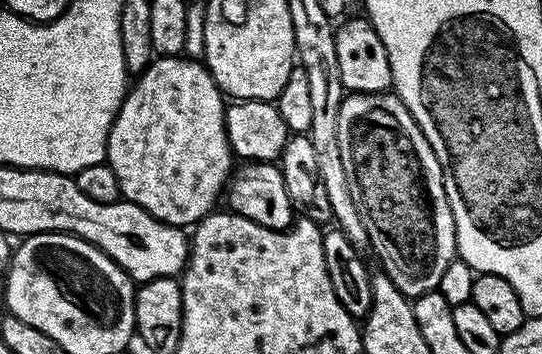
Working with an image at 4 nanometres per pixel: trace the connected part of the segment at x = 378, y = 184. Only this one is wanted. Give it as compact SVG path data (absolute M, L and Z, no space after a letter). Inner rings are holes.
M384 92L382 94L353 94L348 93L340 104L340 114L337 116L337 140L340 141L341 163L344 164L341 177L349 180L349 192L357 204L357 212L365 224L367 241L370 249L379 253L379 262L382 269L389 276L389 280L402 294L406 294L408 299L414 300L423 294L430 294L438 291L441 284L441 275L445 273L445 268L456 261L457 251L455 248L455 225L453 224L453 212L449 208L449 200L445 196L445 184L443 183L443 169L421 128L413 120L409 108L400 100L399 95L394 92Z

